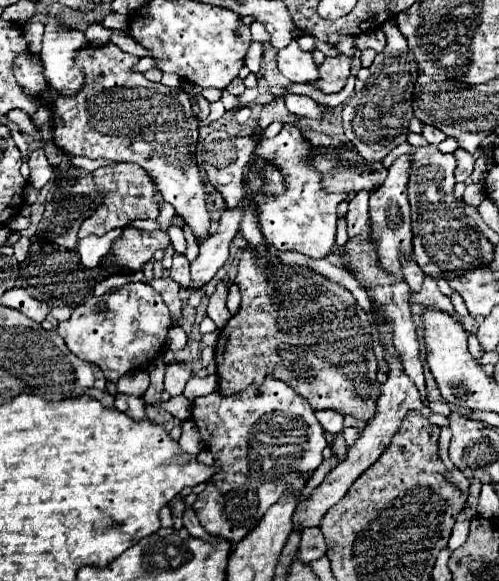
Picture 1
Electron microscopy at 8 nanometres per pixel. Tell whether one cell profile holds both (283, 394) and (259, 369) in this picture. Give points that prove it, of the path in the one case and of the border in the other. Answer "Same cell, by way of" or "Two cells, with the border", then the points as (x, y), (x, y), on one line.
Two cells, with the border (230, 396), (240, 393), (249, 385), (258, 385), (268, 376), (272, 376), (272, 378), (280, 379), (287, 383), (287, 385), (290, 385), (316, 410)

